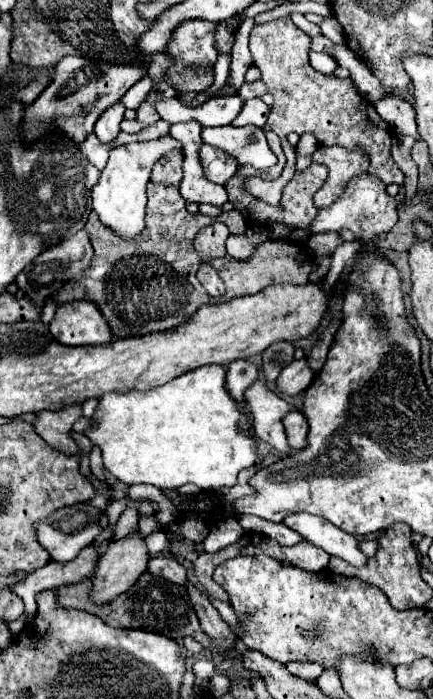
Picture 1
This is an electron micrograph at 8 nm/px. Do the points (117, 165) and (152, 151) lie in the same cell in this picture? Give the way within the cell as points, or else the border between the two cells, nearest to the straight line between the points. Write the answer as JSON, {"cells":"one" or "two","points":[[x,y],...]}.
{"cells":"one","points":[[134,158]]}

